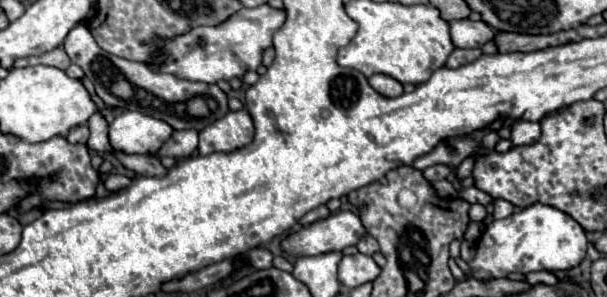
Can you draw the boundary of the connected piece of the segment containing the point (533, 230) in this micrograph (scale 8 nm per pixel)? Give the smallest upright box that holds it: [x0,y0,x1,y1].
[470,204,588,278]

